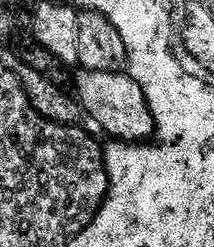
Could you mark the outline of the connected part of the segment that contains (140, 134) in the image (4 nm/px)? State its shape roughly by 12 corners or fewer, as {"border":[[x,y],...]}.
{"border":[[125,72],[78,73],[74,91],[116,141],[155,133],[143,87]]}

